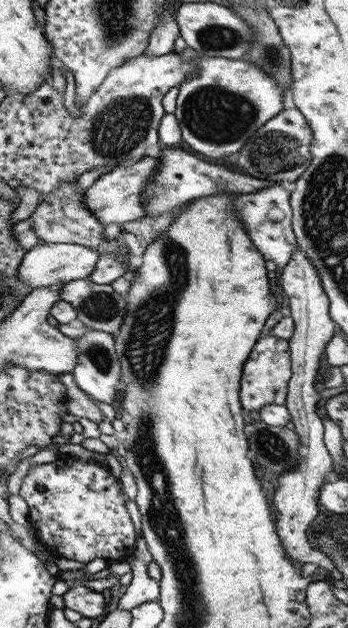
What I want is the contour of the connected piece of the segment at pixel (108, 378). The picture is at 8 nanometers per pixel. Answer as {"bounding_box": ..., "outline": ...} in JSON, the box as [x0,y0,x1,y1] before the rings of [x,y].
{"bounding_box":[71,329,121,404],"outline":[[[88,329],[81,337],[76,337],[73,340],[77,343],[77,365],[71,371],[76,385],[90,395],[94,400],[100,403],[112,404],[118,397],[120,399],[121,391],[116,390],[116,385],[121,381],[121,360],[117,355],[116,340],[110,332],[102,330]]]}

